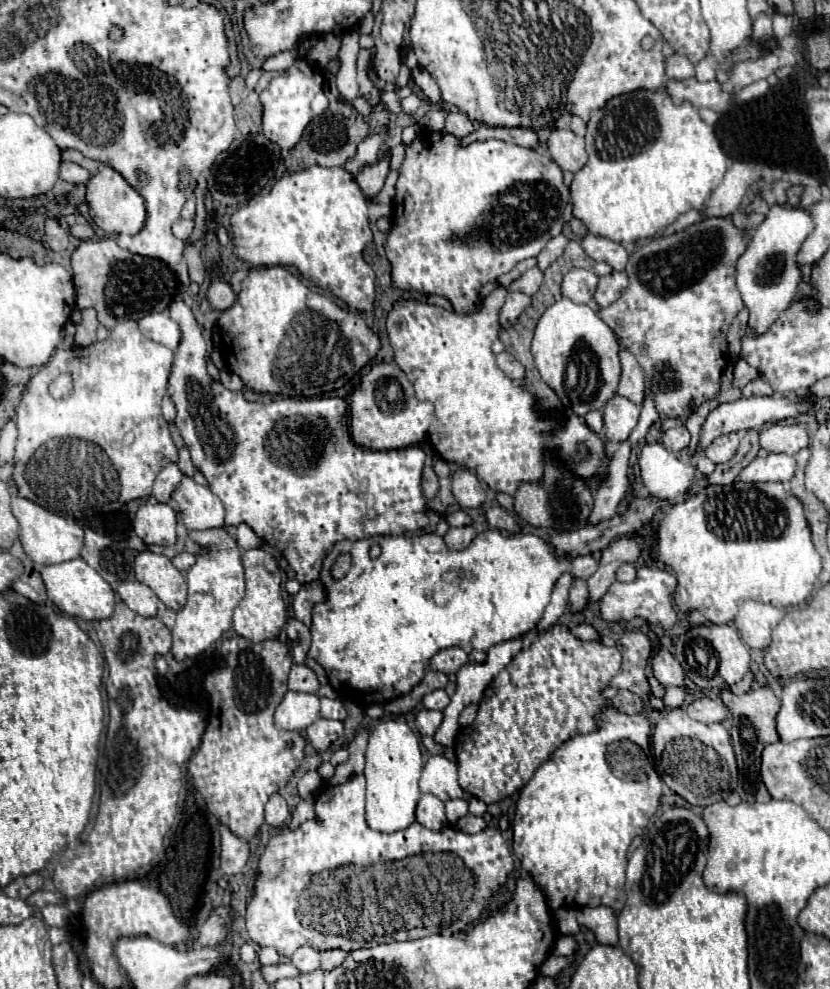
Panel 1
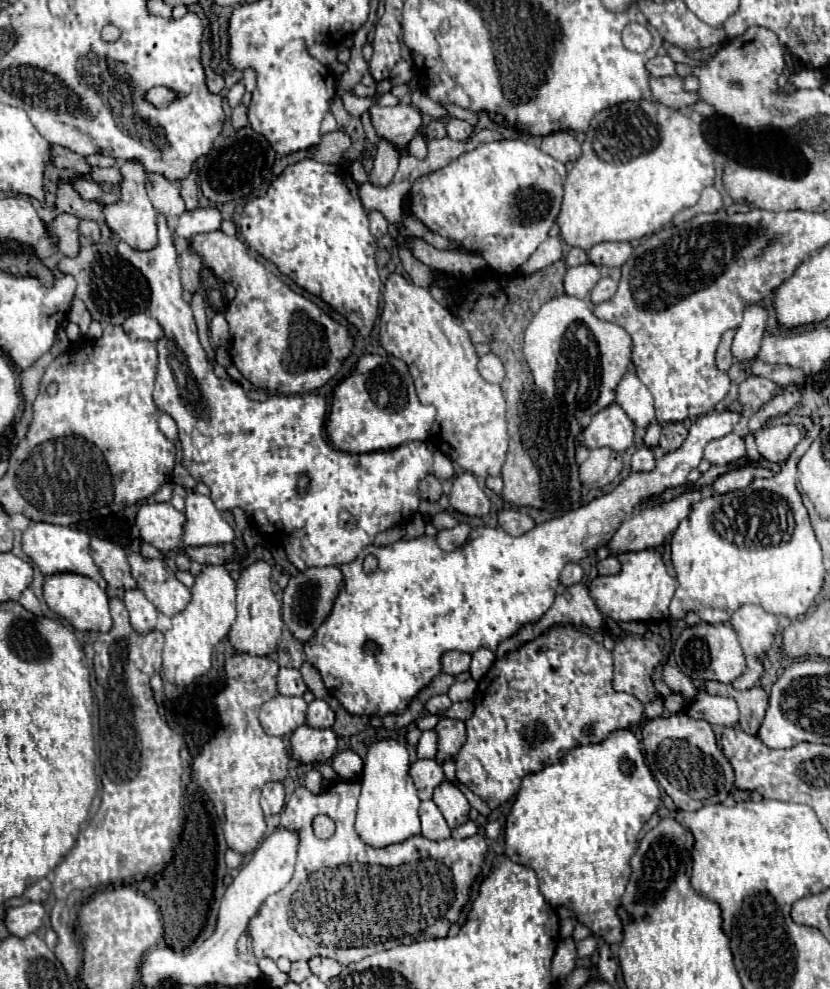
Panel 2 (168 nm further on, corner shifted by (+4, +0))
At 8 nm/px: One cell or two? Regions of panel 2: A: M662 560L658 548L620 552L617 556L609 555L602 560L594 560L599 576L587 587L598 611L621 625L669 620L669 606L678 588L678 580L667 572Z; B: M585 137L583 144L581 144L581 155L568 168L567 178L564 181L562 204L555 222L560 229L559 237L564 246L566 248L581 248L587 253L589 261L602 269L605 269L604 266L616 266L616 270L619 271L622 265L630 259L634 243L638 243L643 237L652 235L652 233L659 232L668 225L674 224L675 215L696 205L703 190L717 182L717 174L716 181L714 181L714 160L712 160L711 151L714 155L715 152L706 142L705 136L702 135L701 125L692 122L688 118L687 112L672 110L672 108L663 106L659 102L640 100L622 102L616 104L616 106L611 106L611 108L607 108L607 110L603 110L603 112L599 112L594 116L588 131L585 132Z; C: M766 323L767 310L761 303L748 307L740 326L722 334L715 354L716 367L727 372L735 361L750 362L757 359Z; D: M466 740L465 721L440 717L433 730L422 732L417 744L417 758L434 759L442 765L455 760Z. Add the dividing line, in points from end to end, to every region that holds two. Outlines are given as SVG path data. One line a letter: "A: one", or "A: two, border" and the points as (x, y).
A: two, border (617, 556), (619, 570), (614, 574), (599, 575)
B: two, border (634, 242), (624, 240), (601, 241), (593, 245), (586, 252)
C: two, border (735, 329), (730, 344), (731, 355), (735, 360)
D: two, border (433, 729), (436, 737), (436, 751), (435, 756), (432, 758)

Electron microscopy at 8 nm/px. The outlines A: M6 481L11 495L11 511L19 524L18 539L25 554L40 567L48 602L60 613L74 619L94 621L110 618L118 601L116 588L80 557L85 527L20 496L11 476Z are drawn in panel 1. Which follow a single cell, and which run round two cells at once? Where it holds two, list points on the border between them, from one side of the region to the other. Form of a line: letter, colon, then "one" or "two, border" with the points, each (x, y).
A: two, border (79, 557), (73, 557), (57, 563), (47, 563), (40, 567)

